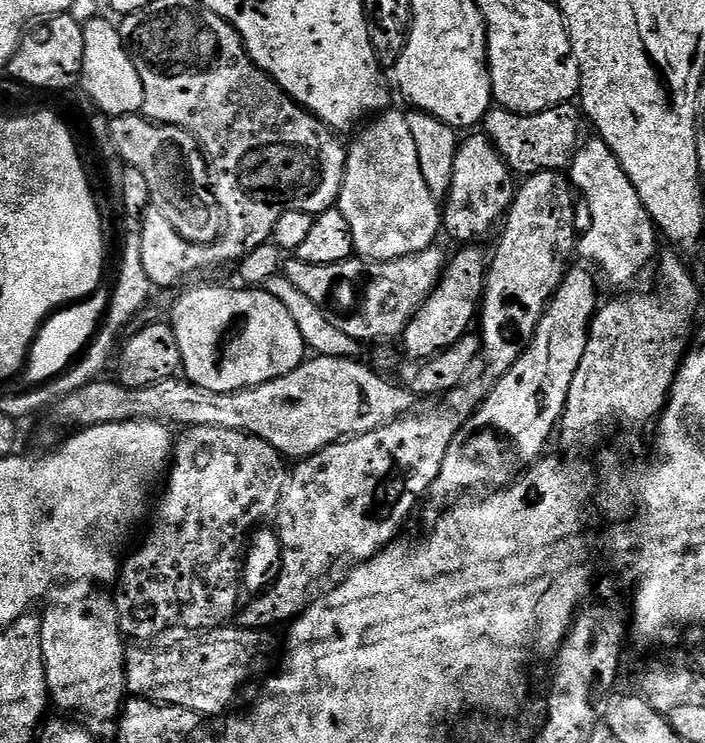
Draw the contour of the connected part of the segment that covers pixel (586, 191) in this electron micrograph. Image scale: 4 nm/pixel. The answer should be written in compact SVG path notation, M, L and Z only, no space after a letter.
M585 139L570 159L570 183L582 197L583 207L584 204L588 207L589 216L588 229L585 232L583 229L578 240L578 256L589 260L584 261L589 265L597 264L601 272L599 275L616 284L619 280L634 279L651 262L652 255L654 260L658 229L610 146L606 146L602 139L591 139Z

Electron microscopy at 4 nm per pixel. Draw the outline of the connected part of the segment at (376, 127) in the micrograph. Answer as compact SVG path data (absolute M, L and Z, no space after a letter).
M388 108L375 115L370 123L347 149L347 164L344 167L343 184L340 186L336 207L350 224L353 251L368 261L396 260L412 256L435 245L437 234L442 230L442 210L426 185L422 168L418 163L418 150L410 133L407 115Z

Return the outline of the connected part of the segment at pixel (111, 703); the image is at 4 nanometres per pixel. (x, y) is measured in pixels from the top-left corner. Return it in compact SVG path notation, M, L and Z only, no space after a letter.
M73 580L57 587L39 621L51 703L64 711L61 713L81 716L76 717L81 721L89 720L84 721L89 725L112 726L117 723L126 699L126 640L120 630L115 599L104 592L107 591L86 580Z

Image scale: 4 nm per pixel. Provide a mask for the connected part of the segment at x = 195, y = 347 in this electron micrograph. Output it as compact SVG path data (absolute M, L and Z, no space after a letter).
M239 286L240 288L192 288L189 292L184 292L176 300L176 305L172 308L172 317L170 323L176 341L178 342L178 350L180 351L180 362L182 372L192 383L202 386L206 390L214 390L215 392L237 392L243 388L253 388L259 384L270 382L279 376L290 374L290 370L294 370L299 364L304 363L306 359L306 345L302 334L298 330L294 318L290 318L290 310L286 310L286 306L282 306L276 298L269 292L265 292L256 286Z

